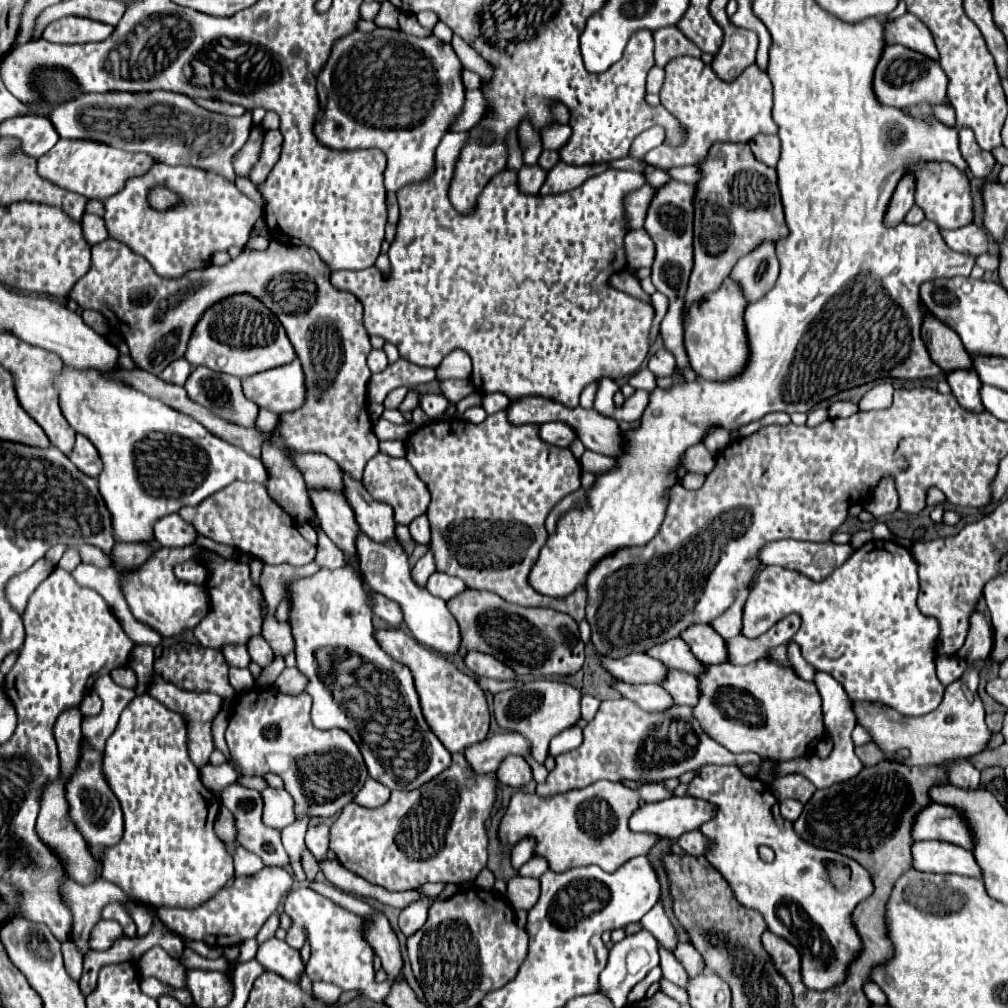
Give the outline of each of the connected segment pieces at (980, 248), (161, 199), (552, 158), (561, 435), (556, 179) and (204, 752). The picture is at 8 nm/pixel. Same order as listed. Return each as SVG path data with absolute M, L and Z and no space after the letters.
M974 223L954 229L954 231L942 231L942 237L950 249L962 255L978 257L988 251L988 233L984 227L978 227Z
M154 189L150 201L152 201L152 207L156 209L168 209L176 201L176 197L168 189Z
M542 149L542 155L540 155L540 159L538 159L538 165L540 167L544 167L546 171L558 161L560 157L558 157L558 151L550 151L550 149Z
M562 421L558 423L548 423L548 425L540 425L540 437L552 445L558 447L570 447L572 441L576 439L576 433L572 427L564 425Z
M556 163L548 175L546 175L546 181L540 189L542 195L548 195L548 193L564 193L564 191L570 191L578 185L582 185L588 177L592 175L598 175L598 173L604 173L610 165L588 165L588 167L574 167L574 165L566 165L566 163Z
M154 675L154 681L148 689L148 693L158 699L166 709L180 713L186 721L188 727L188 755L192 759L194 765L202 767L208 763L210 753L214 751L214 741L212 741L212 721L214 717L220 713L220 705L222 705L222 697L216 697L214 693L190 693L190 691L182 691L176 685L160 679L158 675Z

